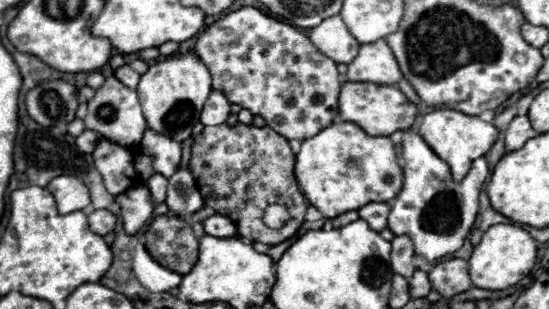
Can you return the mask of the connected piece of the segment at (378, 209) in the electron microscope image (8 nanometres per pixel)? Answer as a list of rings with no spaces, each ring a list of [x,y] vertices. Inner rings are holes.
[[[368,203],[362,209],[358,209],[358,213],[374,231],[382,231],[386,227],[390,205],[388,203]]]

